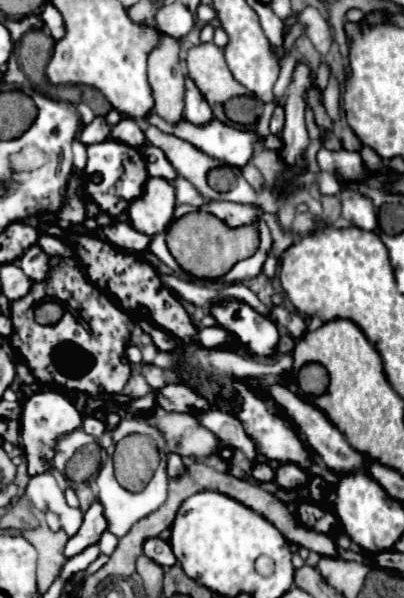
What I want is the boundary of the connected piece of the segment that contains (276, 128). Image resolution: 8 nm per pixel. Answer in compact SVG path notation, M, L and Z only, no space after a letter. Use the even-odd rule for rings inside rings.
M276 105L274 113L272 113L272 119L270 119L270 133L280 135L282 127L284 127L284 109L282 109L282 105Z

